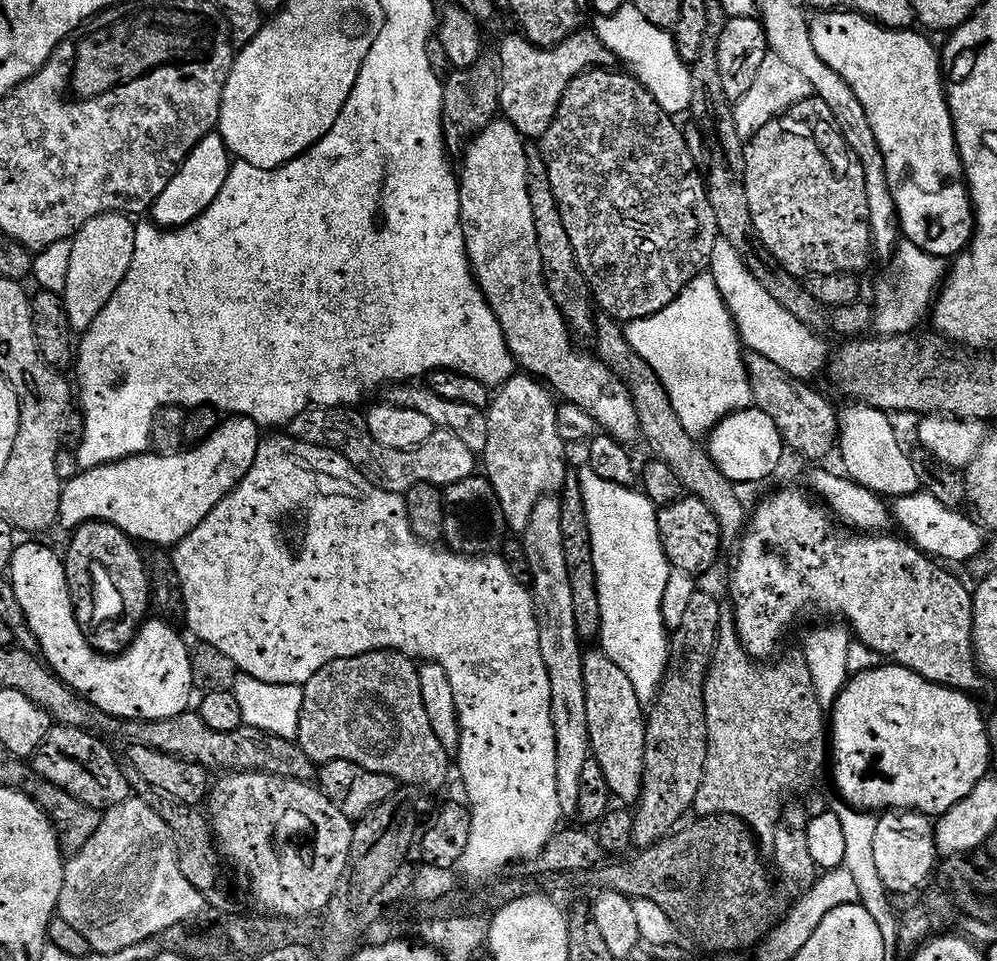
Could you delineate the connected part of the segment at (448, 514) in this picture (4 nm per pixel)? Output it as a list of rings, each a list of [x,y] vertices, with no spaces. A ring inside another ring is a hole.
[[[477,474],[462,482],[454,482],[443,489],[444,534],[443,543],[461,556],[490,556],[499,553],[504,544],[506,525],[502,506],[494,494],[492,484],[483,475]]]

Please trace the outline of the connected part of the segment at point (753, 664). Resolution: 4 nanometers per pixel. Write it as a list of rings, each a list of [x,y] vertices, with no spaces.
[[[721,611],[718,638],[704,683],[708,749],[704,781],[694,805],[695,815],[732,817],[760,838],[771,837],[791,801],[788,799],[795,792],[806,791],[815,782],[820,767],[826,764],[826,710],[818,702],[814,690],[813,665],[809,657],[807,660],[800,652],[786,652],[775,662],[753,660],[740,645],[731,611]]]

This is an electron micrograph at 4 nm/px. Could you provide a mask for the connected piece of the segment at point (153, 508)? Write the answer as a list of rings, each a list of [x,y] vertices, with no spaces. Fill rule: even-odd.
[[[232,416],[225,422],[217,423],[214,434],[201,444],[185,447],[178,452],[157,454],[149,450],[139,456],[127,456],[124,460],[115,460],[113,464],[103,464],[97,468],[80,470],[72,480],[63,485],[60,493],[59,527],[75,530],[84,524],[99,522],[112,524],[122,530],[133,541],[145,540],[148,546],[175,546],[181,544],[250,474],[250,466],[254,466],[254,458],[258,454],[258,446],[262,439],[262,429],[250,418]]]

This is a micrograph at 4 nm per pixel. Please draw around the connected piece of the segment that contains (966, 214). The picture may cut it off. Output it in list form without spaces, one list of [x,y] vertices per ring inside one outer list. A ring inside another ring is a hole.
[[[855,10],[813,15],[808,29],[810,42],[814,42],[814,50],[818,50],[818,58],[822,58],[834,74],[842,74],[846,86],[850,86],[858,102],[862,102],[866,118],[870,118],[870,130],[874,130],[874,138],[878,138],[878,146],[886,162],[886,178],[898,210],[903,239],[914,242],[914,246],[926,250],[926,254],[931,256],[959,256],[972,241],[976,217],[972,211],[968,181],[964,179],[964,164],[956,145],[946,80],[942,75],[942,56],[938,48],[926,37],[919,36],[916,30],[884,28]]]

